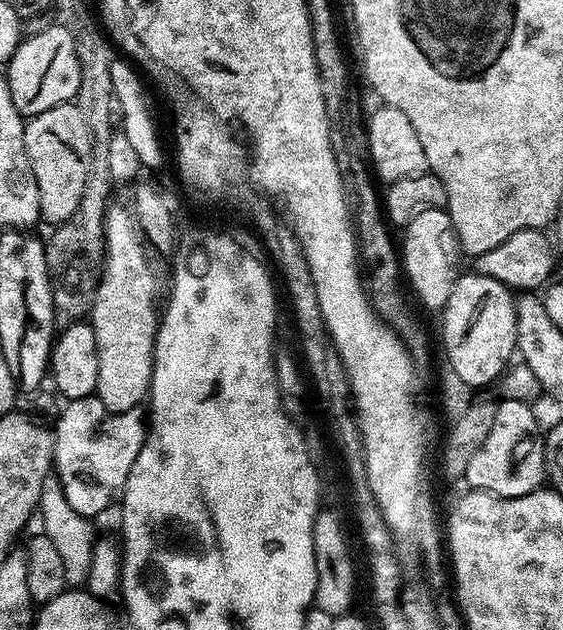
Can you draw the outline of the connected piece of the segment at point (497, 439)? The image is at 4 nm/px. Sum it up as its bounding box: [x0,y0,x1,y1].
[464,398,546,498]

